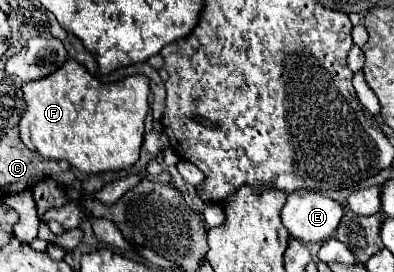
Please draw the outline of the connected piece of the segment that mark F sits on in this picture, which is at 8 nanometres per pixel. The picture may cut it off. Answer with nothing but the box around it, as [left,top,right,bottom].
[18,59,148,173]

